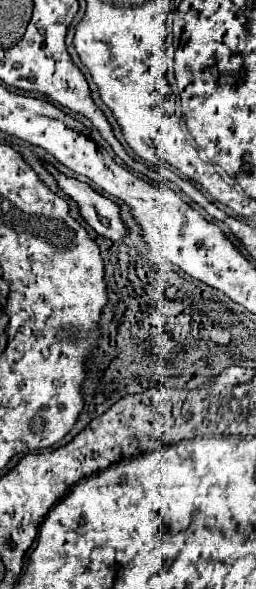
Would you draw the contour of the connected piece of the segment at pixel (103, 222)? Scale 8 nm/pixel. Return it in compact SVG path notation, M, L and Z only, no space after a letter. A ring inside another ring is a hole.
M45 165L55 179L59 181L59 187L77 201L81 215L85 217L85 221L101 235L107 237L111 241L123 241L123 237L129 233L127 225L123 223L121 215L119 215L119 205L103 195L99 195L97 191L93 191L87 183L81 183L77 179L65 177L61 173L57 173L51 165Z

